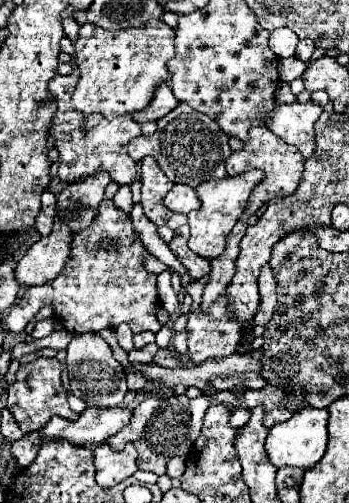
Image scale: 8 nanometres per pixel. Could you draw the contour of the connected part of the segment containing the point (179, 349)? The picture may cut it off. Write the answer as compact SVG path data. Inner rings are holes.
M184 331L184 333L178 333L178 335L174 335L174 339L172 339L172 343L170 343L170 349L172 349L172 351L176 351L178 355L186 355L186 353L188 353L186 339L188 339L186 331Z

